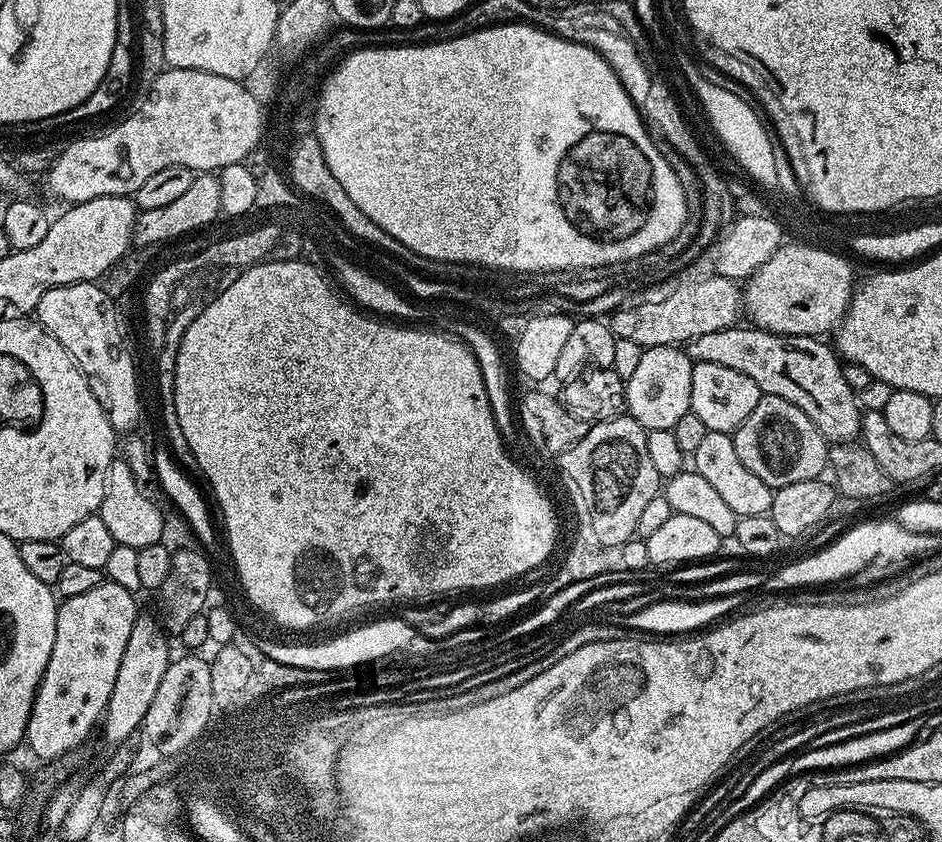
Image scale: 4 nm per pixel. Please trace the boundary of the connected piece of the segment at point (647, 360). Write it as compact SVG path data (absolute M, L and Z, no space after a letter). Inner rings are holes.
M667 344L644 349L638 367L626 381L627 415L631 416L633 420L637 420L646 430L672 428L678 422L678 418L682 418L682 414L686 414L690 410L690 374L693 363L693 360L688 357L687 351L680 346Z

